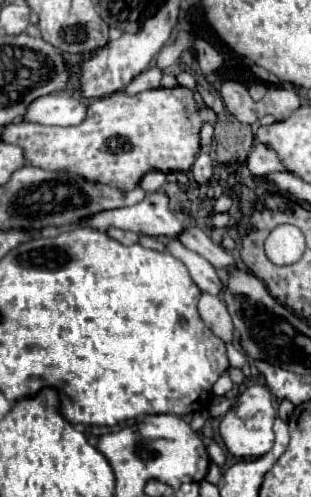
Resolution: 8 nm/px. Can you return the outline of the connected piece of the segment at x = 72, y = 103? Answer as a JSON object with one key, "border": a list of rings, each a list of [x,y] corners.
{"border":[[[55,92],[31,102],[27,106],[23,120],[51,124],[51,126],[75,126],[83,122],[85,114],[87,114],[87,104],[83,100]]]}

